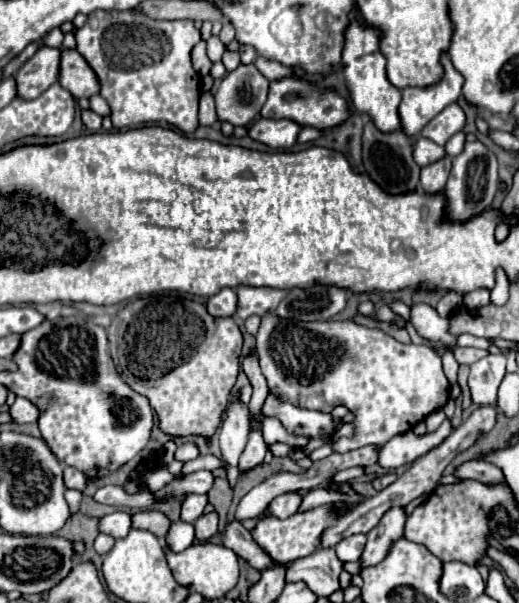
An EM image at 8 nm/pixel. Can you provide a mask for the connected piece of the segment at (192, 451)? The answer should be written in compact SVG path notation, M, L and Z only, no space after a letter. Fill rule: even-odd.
M186 442L186 444L182 444L182 446L178 446L178 450L176 450L176 460L194 460L194 458L198 458L198 446L196 444L192 444L192 442Z

